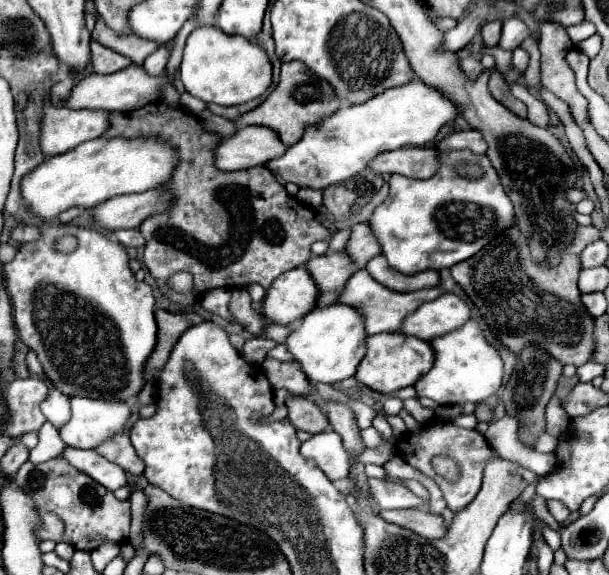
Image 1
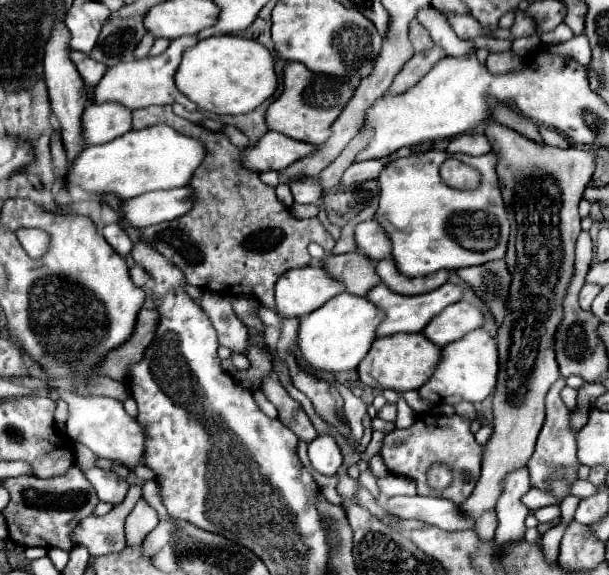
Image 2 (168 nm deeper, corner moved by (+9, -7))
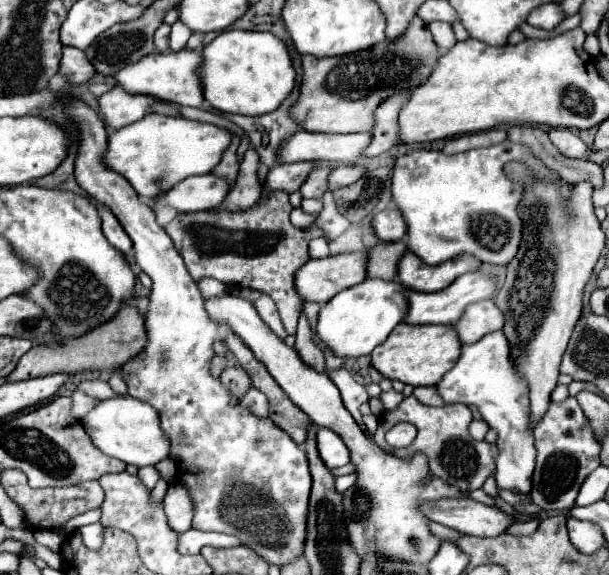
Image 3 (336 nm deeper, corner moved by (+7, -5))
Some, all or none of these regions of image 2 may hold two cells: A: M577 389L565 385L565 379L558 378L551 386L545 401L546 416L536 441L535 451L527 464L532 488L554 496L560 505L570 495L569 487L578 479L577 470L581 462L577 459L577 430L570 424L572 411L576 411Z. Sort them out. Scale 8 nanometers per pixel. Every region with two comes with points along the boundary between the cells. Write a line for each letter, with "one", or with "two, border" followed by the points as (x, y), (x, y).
A: two, border (565, 386), (559, 391), (559, 396), (572, 410)

